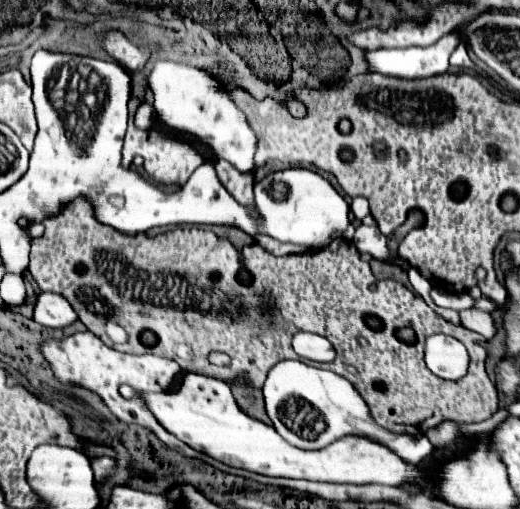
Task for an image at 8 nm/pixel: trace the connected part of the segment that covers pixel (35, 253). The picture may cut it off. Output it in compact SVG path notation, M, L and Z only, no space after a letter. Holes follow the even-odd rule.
M77 200L77 204L67 204L61 216L45 220L45 234L31 242L29 272L43 292L57 292L69 300L87 330L97 334L107 346L129 354L151 352L167 356L175 344L189 346L189 334L197 334L197 328L209 320L233 320L233 328L237 328L237 320L241 320L241 324L257 324L261 344L265 344L265 348L261 348L261 360L265 360L271 370L277 362L295 358L291 338L297 332L311 330L313 334L325 336L337 356L329 364L311 364L349 378L369 406L373 420L391 432L403 434L413 428L421 430L423 422L431 422L431 418L433 426L445 420L483 422L489 418L489 408L497 408L497 396L493 396L493 388L489 388L491 378L487 372L477 372L477 364L469 368L469 376L447 382L433 376L423 362L425 338L435 332L449 334L463 342L473 360L477 360L477 352L485 348L485 338L463 326L445 322L421 296L413 294L401 282L381 280L373 290L375 276L369 264L359 258L355 244L335 238L333 244L315 254L307 252L283 258L275 258L259 244L247 246L245 250L247 252L239 254L231 242L217 238L213 232L203 232L203 228L197 226L165 232L155 238L147 238L145 234L121 236L117 230L97 224L89 204ZM97 252L115 252L119 256L97 256ZM77 266L85 266L85 272L77 272ZM241 266L251 274L251 284L237 280ZM177 278L179 284L185 284L181 290L201 290L203 294L165 294L163 290L167 290L171 282L177 282ZM371 316L381 322L381 330L373 330L367 324ZM107 320L125 328L127 344L107 340ZM403 326L413 328L419 334L419 342L399 342L395 330ZM183 328L195 332L185 332L183 336ZM143 330L151 330L157 336L157 346L145 348L141 344ZM349 366L353 366L357 374L351 374L347 370Z

